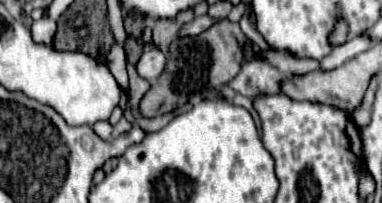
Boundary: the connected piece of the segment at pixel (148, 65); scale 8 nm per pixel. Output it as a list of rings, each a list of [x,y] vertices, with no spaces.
[[[151,27],[143,29],[141,45],[143,45],[143,53],[141,53],[135,69],[137,69],[137,73],[143,79],[147,79],[149,83],[153,83],[163,73],[163,69],[165,69],[165,55],[155,47]]]

